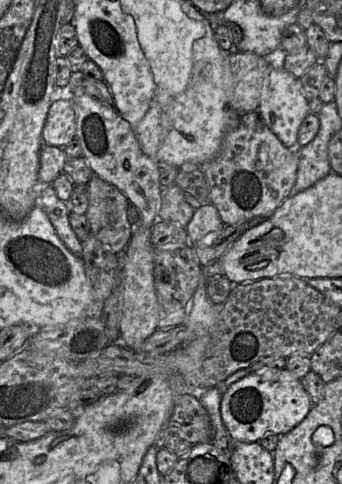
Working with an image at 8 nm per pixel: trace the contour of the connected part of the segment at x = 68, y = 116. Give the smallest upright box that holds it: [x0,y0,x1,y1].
[42,99,76,148]

